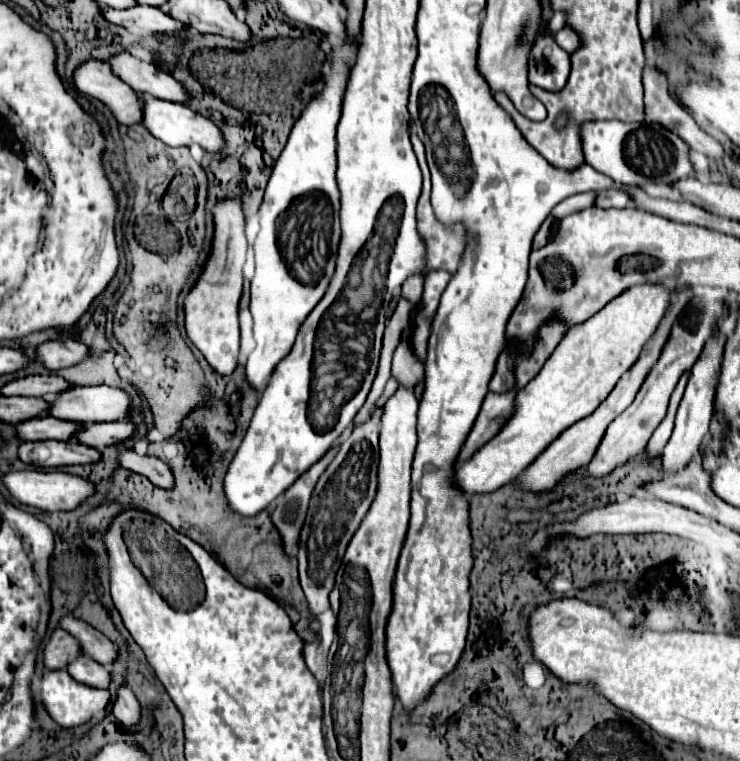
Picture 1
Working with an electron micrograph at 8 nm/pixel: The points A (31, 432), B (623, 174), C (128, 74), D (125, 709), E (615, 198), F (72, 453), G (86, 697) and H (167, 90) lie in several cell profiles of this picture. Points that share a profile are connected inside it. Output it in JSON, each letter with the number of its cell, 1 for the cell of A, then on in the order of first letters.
{"A":1,"B":2,"C":3,"D":4,"E":5,"F":6,"G":7,"H":3}

